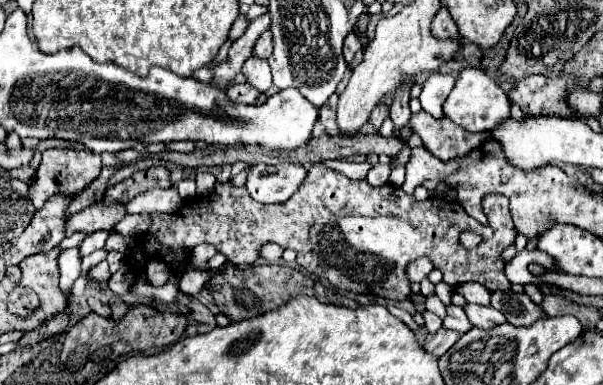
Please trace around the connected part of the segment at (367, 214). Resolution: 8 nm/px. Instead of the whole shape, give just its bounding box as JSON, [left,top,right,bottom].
[149,164,517,300]

